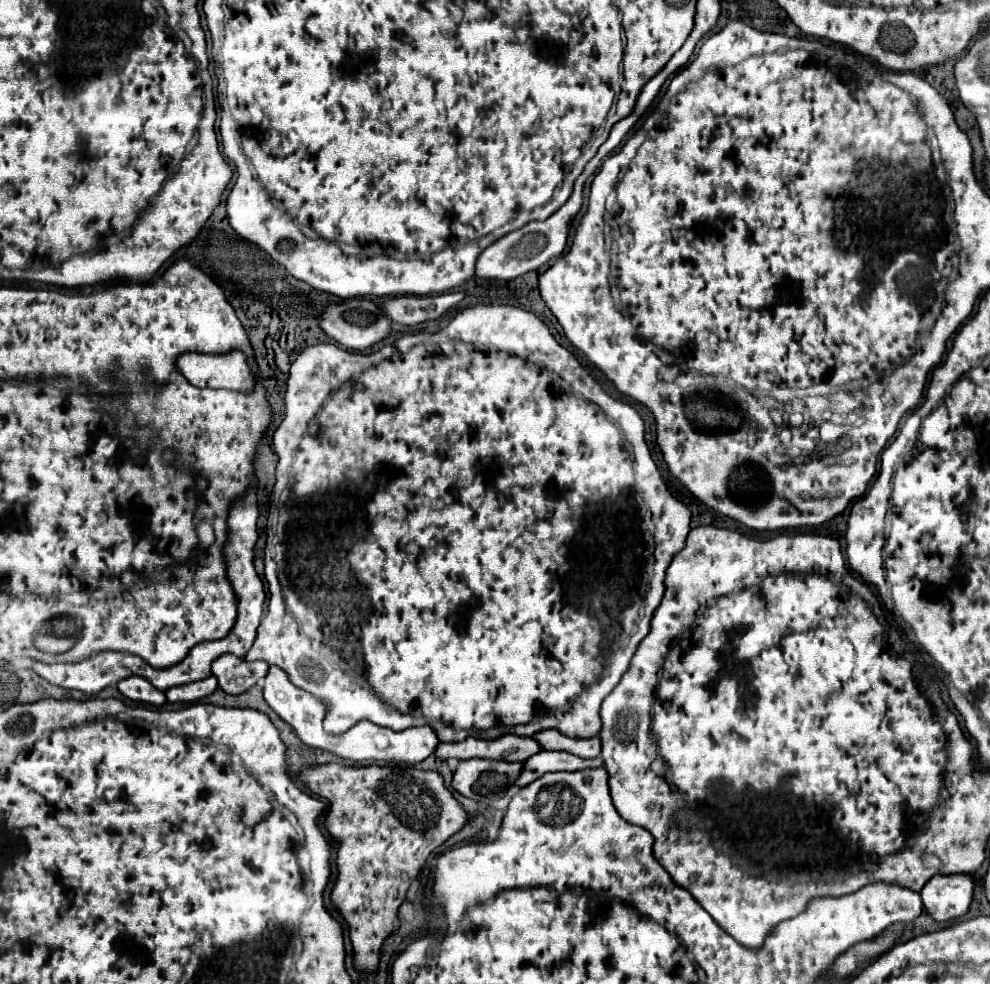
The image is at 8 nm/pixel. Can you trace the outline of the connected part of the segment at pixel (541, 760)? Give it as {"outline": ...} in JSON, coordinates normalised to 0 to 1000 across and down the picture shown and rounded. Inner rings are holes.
{"outline":[[[544,764],[538,770],[530,772],[526,791],[522,791],[520,799],[532,799],[553,785],[565,785],[565,783],[583,785],[583,783],[605,780],[605,778],[609,778],[607,770],[591,772],[591,770],[583,770],[581,766],[575,766],[575,764]]]}

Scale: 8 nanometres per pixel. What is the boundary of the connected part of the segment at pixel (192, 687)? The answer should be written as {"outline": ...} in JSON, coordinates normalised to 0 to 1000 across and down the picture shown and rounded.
{"outline":[[[211,687],[211,689],[201,691],[201,693],[175,697],[171,701],[167,701],[167,707],[171,713],[199,713],[199,711],[215,705],[217,699],[219,699],[219,689]]]}

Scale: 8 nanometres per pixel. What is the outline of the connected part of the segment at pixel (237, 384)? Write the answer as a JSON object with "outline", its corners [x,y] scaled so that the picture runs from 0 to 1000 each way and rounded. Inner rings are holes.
{"outline":[[[243,356],[227,360],[187,358],[179,364],[179,376],[199,394],[229,394],[249,400],[258,394],[258,382]]]}

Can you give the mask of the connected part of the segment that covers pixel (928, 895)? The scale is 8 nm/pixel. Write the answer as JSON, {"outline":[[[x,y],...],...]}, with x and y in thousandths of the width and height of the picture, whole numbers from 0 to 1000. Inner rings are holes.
{"outline":[[[946,888],[932,900],[930,913],[934,925],[944,937],[961,937],[979,925],[983,913],[983,892],[975,888]]]}

